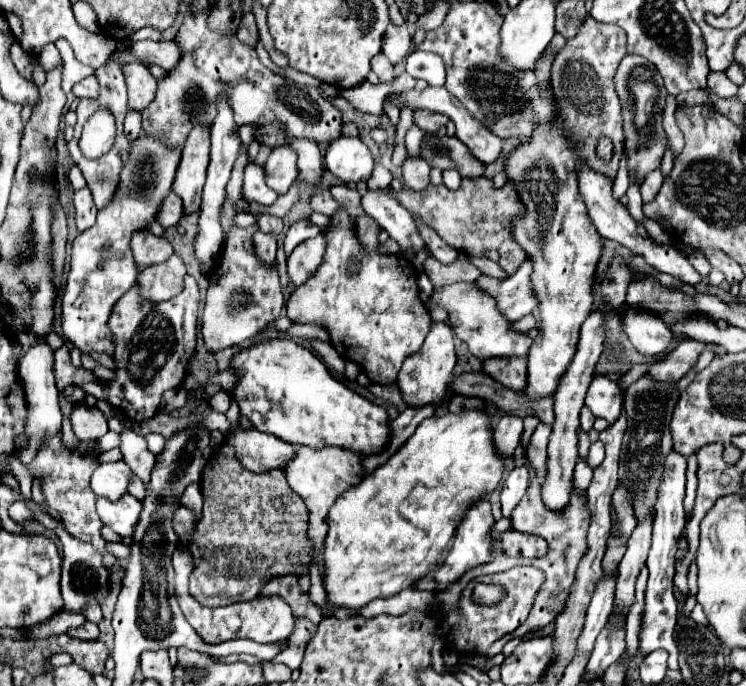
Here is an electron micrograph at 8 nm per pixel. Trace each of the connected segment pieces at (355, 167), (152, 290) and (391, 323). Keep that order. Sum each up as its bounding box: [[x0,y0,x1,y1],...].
[[323,135,373,183],[139,253,187,303],[287,207,431,385]]

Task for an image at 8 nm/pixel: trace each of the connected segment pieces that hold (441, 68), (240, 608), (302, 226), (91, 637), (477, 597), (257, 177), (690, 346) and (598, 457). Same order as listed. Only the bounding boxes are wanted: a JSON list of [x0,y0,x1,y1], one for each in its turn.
[[405,51,445,87],[173,549,295,645],[283,219,321,255],[67,621,99,641],[473,583,505,605],[243,163,279,205],[647,339,705,383],[587,441,605,469]]

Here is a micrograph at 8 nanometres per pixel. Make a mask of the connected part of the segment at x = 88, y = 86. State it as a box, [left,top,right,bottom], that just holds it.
[73,75,99,99]

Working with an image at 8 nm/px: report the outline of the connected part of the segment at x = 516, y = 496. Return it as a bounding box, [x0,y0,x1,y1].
[501,467,529,517]

